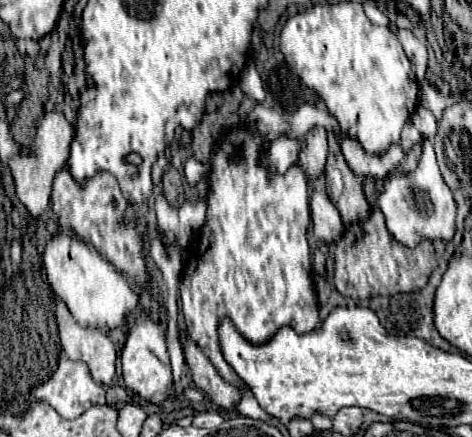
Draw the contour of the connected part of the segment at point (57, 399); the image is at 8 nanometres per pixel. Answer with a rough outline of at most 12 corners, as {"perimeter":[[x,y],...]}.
{"perimeter":[[64,354],[48,382],[28,394],[46,402],[62,418],[74,420],[106,390],[84,362]]}

